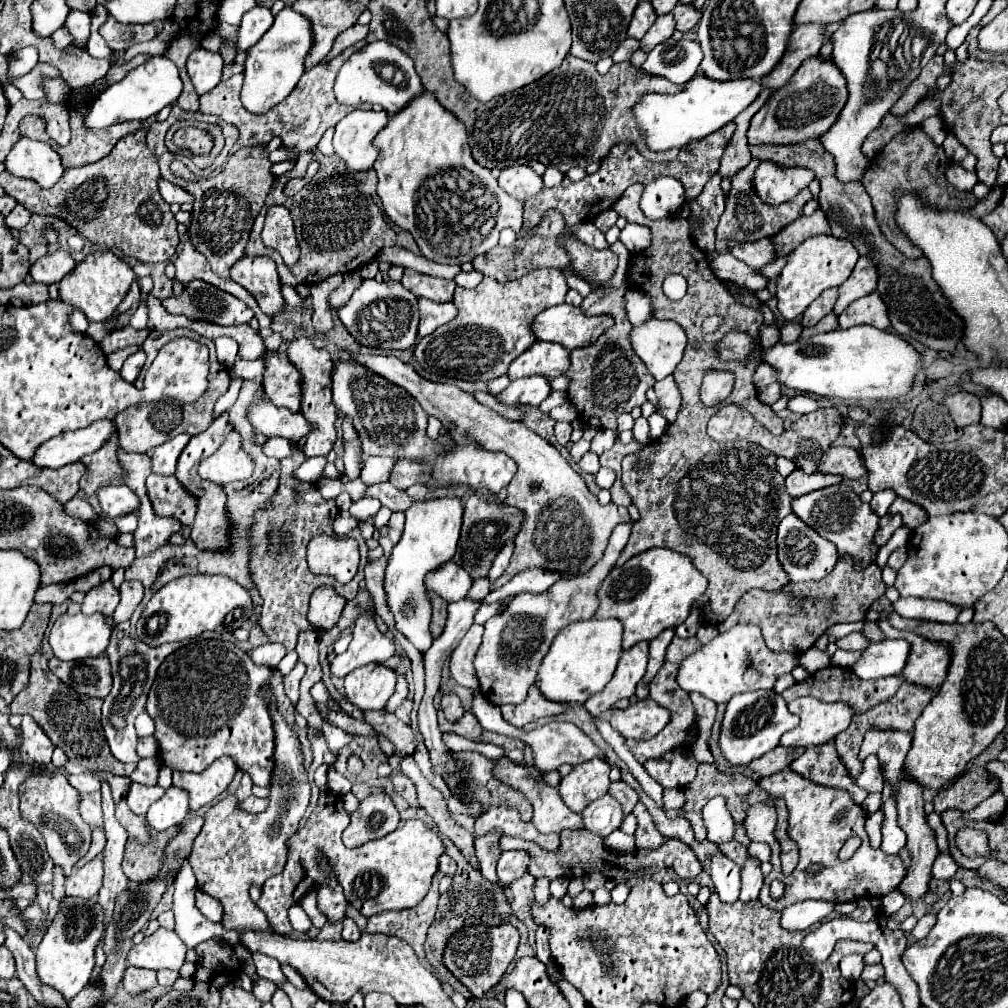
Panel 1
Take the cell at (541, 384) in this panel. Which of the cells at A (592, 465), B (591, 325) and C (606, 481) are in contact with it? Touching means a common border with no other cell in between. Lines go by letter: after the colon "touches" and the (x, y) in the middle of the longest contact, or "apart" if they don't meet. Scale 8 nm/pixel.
A: apart
B: apart
C: apart

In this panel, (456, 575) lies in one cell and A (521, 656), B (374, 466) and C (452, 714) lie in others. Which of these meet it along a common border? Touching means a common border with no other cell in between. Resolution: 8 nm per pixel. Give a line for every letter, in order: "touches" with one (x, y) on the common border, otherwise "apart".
A: apart
B: apart
C: apart

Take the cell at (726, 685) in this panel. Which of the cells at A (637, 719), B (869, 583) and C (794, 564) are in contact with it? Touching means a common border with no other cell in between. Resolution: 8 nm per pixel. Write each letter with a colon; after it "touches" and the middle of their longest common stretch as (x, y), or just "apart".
A: apart
B: touches (762, 636)
C: apart

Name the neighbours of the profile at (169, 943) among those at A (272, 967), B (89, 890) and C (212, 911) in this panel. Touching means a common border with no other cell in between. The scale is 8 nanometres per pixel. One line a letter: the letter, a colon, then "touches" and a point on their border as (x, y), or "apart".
A: apart
B: apart
C: apart

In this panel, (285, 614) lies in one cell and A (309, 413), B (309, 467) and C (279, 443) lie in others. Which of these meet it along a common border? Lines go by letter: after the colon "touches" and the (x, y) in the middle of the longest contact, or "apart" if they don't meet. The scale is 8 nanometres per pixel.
A: touches (302, 453)
B: touches (299, 478)
C: touches (290, 456)

